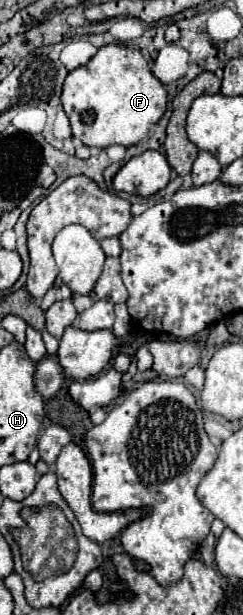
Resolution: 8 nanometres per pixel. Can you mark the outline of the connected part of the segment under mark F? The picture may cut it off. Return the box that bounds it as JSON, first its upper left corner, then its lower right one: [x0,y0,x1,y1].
[61,43,167,149]

